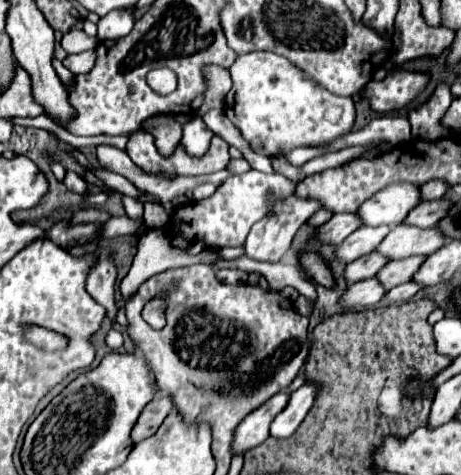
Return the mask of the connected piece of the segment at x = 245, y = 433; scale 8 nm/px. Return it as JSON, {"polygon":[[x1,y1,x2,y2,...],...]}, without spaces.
{"polygon":[[281,391,275,397,271,397,271,401,267,401,265,405,261,405,253,413,249,413,235,429,235,441,231,443,233,455,245,453,249,449,261,445,269,437,271,421,275,419,277,413,281,413,285,409,287,401,289,401,287,391]]}

